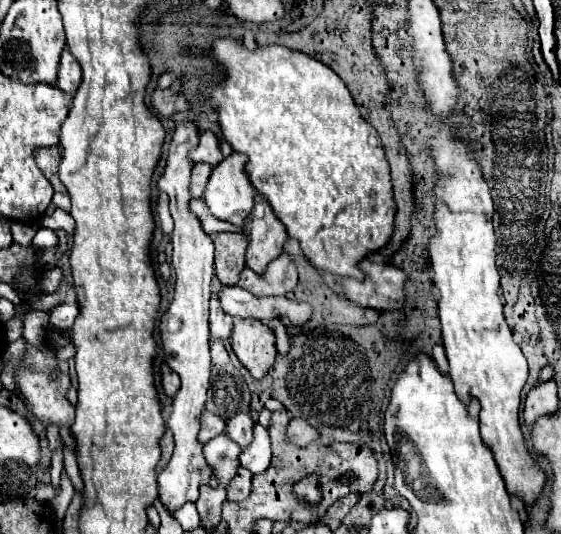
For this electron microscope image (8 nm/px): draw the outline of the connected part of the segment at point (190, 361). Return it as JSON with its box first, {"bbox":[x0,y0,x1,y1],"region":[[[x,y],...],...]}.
{"bbox":[157,119,215,515],"region":[[[183,119],[175,125],[165,173],[161,175],[157,183],[159,189],[169,195],[169,207],[175,221],[171,243],[173,243],[173,269],[177,275],[177,285],[175,285],[175,297],[167,313],[161,317],[161,325],[159,325],[165,361],[181,377],[181,389],[173,399],[173,411],[167,419],[167,427],[173,431],[173,437],[175,437],[175,451],[167,467],[157,477],[159,499],[171,515],[177,509],[181,509],[187,501],[195,503],[199,497],[199,487],[209,485],[209,479],[213,477],[213,469],[203,455],[203,443],[197,439],[199,421],[205,409],[209,377],[211,377],[209,295],[211,295],[211,285],[215,283],[213,241],[203,231],[201,221],[189,211],[189,201],[191,201],[189,185],[191,185],[191,169],[193,169],[189,151],[197,147],[197,141],[199,141],[199,127],[195,121]]]}

